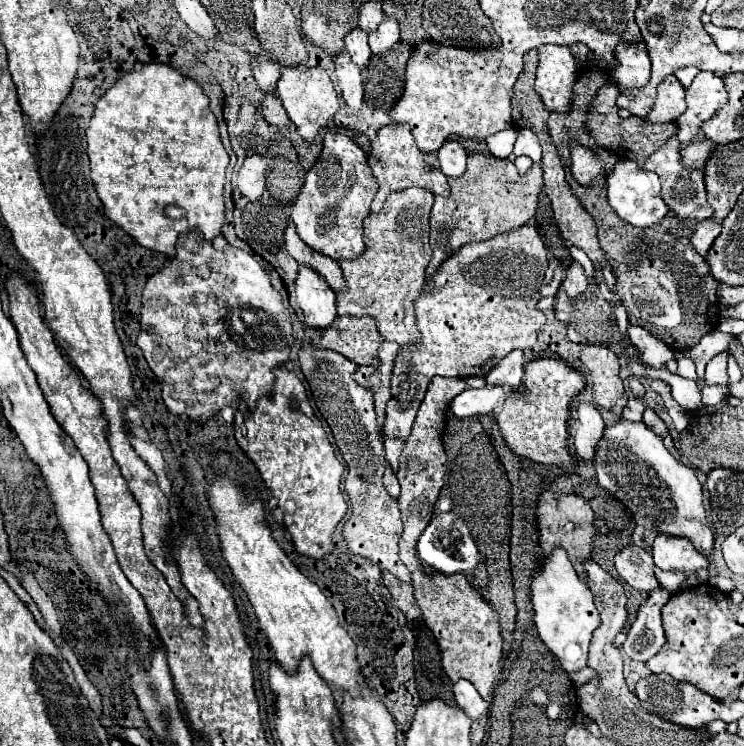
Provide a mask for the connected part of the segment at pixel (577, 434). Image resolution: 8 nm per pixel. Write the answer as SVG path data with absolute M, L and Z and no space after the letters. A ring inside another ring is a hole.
M582 401L576 409L576 431L574 431L574 447L580 459L592 463L592 449L600 439L604 429L604 421L594 403Z

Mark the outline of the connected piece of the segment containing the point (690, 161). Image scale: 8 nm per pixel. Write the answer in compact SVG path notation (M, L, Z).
M704 139L704 141L692 141L688 145L684 145L680 149L680 155L682 155L682 165L688 169L688 171L700 171L704 173L706 171L706 163L708 159L712 157L716 149L716 143L710 141L710 139Z

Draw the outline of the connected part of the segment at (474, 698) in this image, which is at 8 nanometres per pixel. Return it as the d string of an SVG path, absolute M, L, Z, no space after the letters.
M460 679L458 683L454 683L452 691L454 691L454 699L456 699L458 707L464 709L472 717L472 721L474 721L472 729L478 729L478 721L486 713L488 703L480 697L476 687L470 681L466 681L466 679Z

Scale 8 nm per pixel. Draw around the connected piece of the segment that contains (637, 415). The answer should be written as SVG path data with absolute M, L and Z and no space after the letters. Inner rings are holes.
M630 397L624 411L622 411L622 417L628 417L628 421L640 421L642 419L642 413L644 413L644 403L640 399L634 399Z

